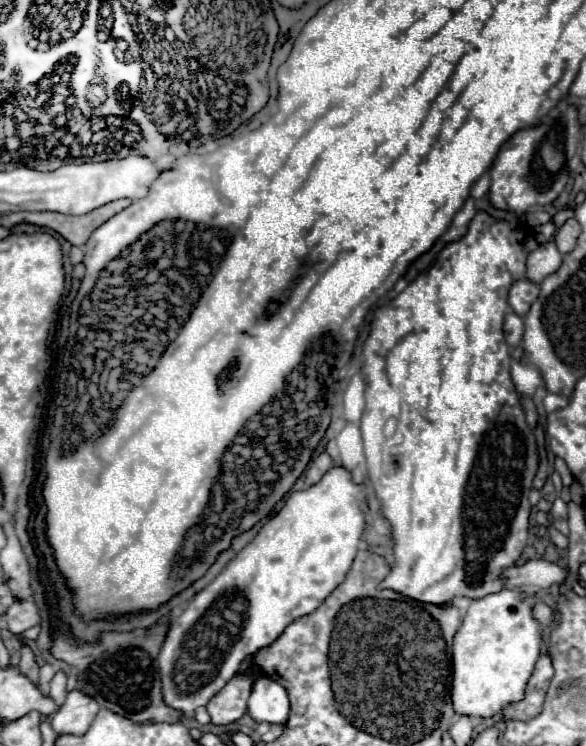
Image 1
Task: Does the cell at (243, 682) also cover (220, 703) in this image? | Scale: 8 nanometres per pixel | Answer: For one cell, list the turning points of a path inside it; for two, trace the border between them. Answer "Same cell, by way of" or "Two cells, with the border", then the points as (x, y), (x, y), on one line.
Same cell, by way of (231, 689)

